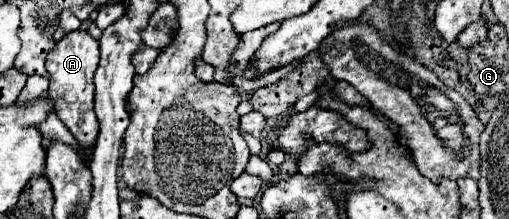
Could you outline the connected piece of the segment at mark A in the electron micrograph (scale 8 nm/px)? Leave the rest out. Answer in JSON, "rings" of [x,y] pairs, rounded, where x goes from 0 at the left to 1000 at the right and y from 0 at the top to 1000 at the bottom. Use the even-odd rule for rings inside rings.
{"rings":[[[138,142],[138,160],[110,187],[106,224],[90,269],[90,315],[98,333],[98,406],[94,434],[106,452],[110,525],[130,562],[141,616],[153,635],[161,671],[181,671],[193,616],[193,543],[185,516],[185,324],[193,306],[196,233],[193,187],[177,169],[169,142]]]}

